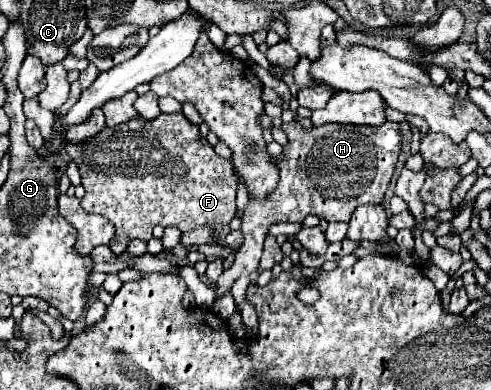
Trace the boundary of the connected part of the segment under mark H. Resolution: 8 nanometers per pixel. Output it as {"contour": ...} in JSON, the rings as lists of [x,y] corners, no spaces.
{"contour":[[[388,120],[380,126],[324,124],[314,126],[312,130],[304,130],[298,122],[290,122],[282,124],[282,130],[286,132],[290,144],[284,148],[284,158],[274,158],[280,168],[280,182],[264,200],[250,198],[240,226],[244,242],[236,252],[234,266],[224,270],[218,278],[217,297],[230,292],[232,284],[242,274],[250,274],[258,268],[262,244],[272,224],[302,222],[308,214],[348,222],[356,206],[380,204],[402,146],[398,122]]]}

